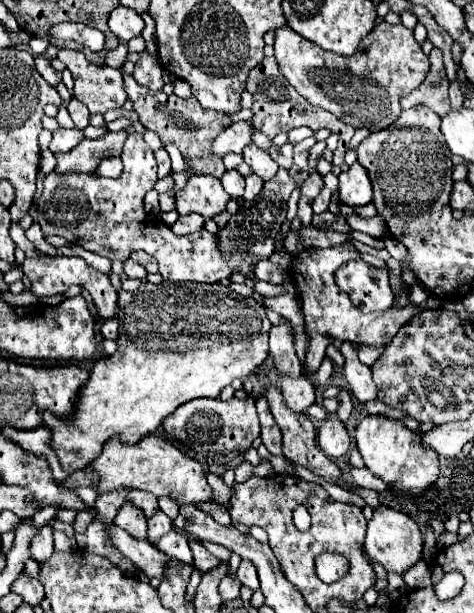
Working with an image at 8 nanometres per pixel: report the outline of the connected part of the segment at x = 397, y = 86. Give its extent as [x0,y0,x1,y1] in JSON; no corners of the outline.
[274,20,430,132]

